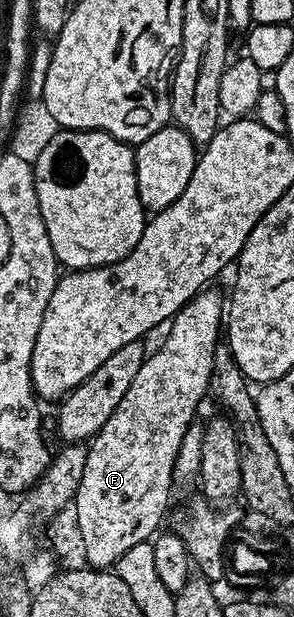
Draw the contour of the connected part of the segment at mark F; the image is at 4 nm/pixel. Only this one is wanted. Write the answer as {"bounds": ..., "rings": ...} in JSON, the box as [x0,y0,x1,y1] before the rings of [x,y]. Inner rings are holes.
{"bounds":[75,286,225,570],"rings":[[[208,286],[198,292],[182,310],[171,317],[167,336],[157,352],[152,351],[121,403],[108,422],[92,437],[87,449],[83,477],[75,494],[77,520],[84,539],[87,564],[96,570],[110,569],[130,547],[146,543],[159,529],[174,489],[174,464],[188,426],[196,419],[197,408],[208,395],[214,355],[225,324],[225,296]]]}

